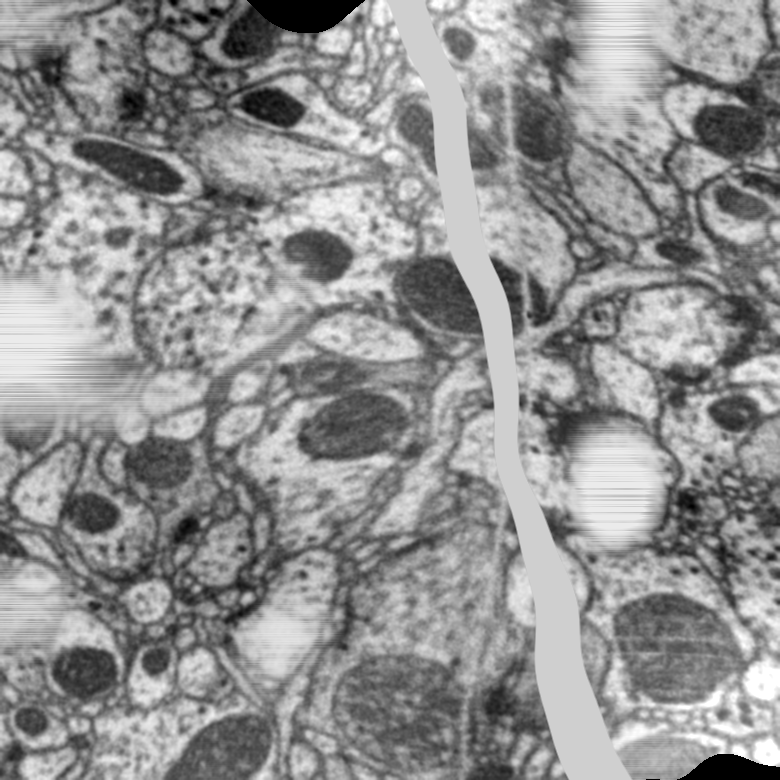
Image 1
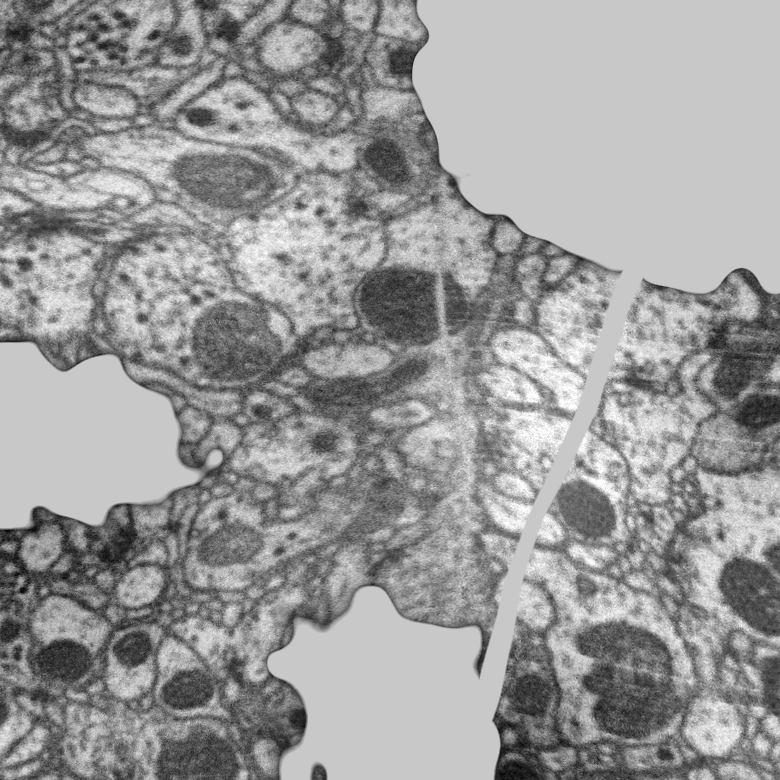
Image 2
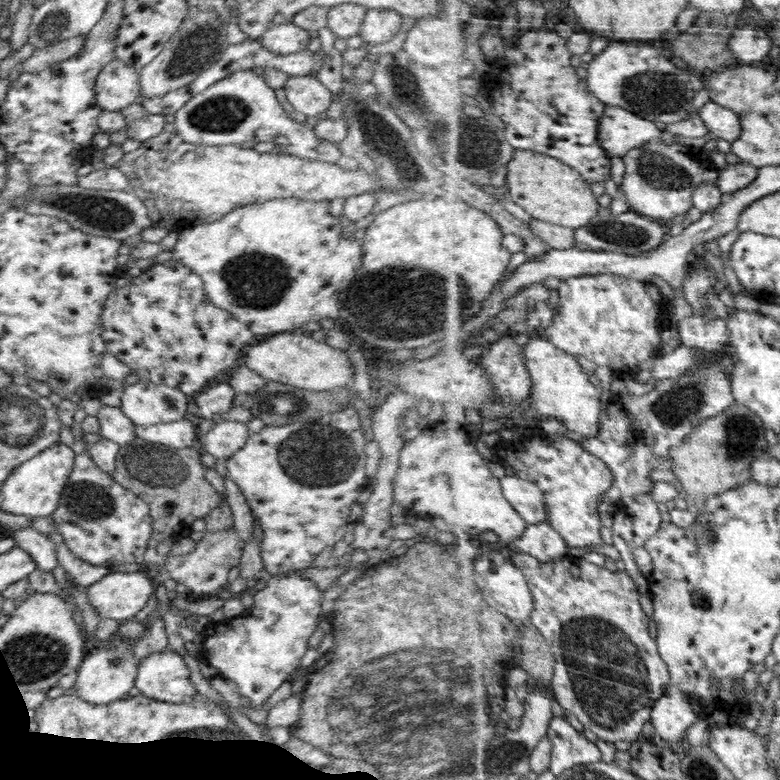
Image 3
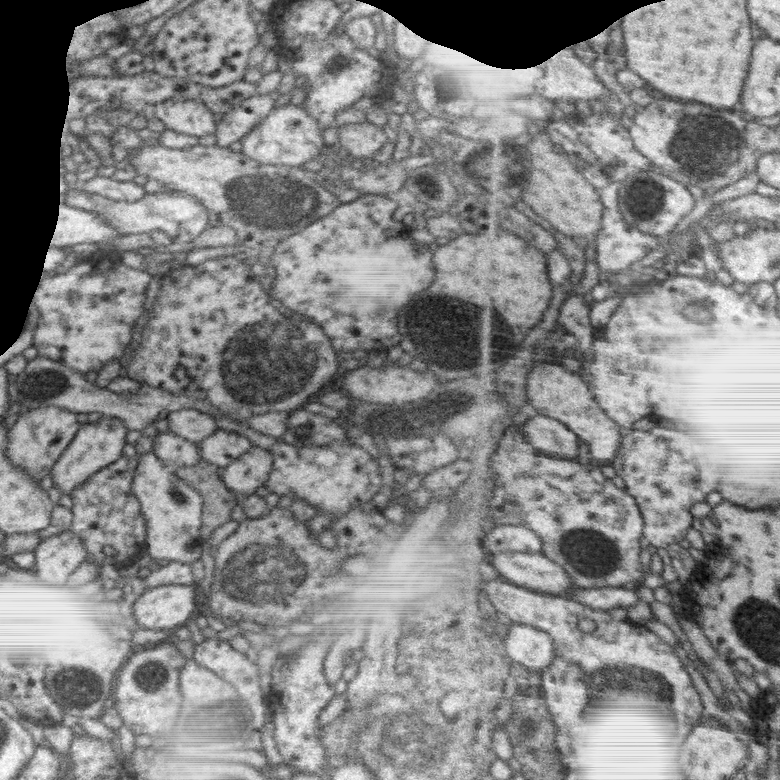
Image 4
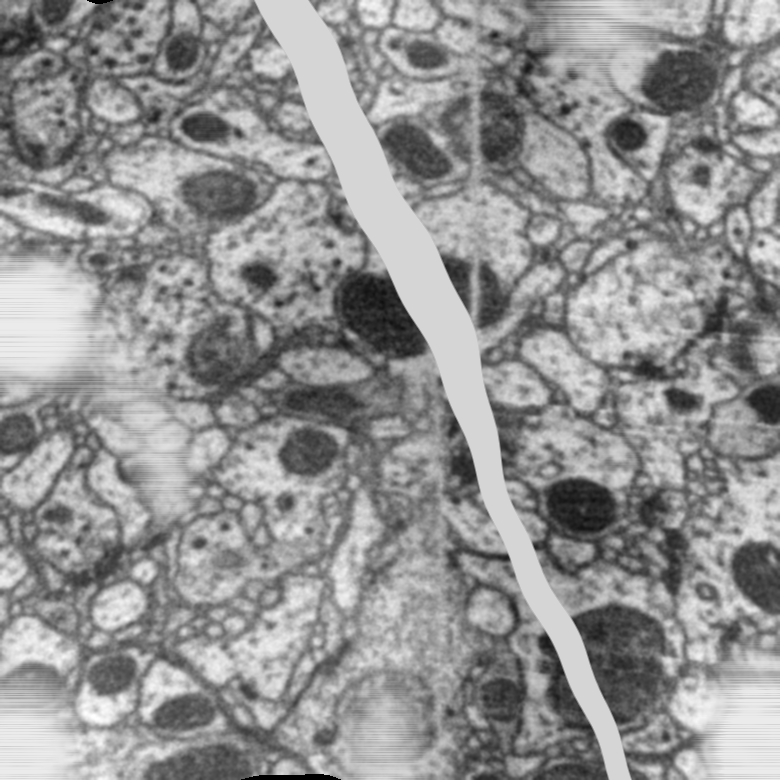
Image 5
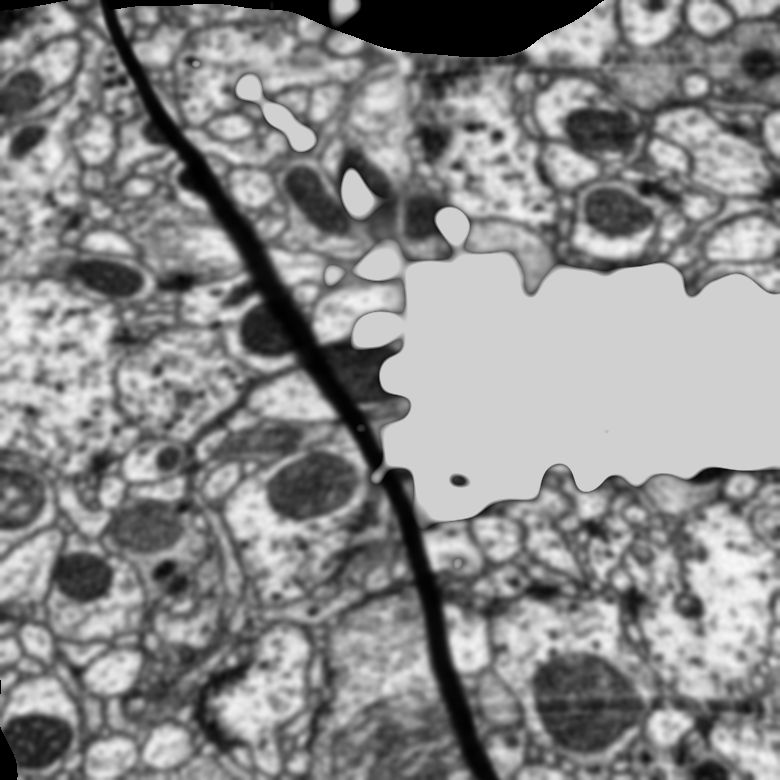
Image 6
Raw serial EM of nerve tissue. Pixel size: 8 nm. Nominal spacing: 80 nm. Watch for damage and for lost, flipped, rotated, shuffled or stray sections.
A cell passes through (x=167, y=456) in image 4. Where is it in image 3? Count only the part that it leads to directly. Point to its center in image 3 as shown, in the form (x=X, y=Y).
(x=115, y=425)

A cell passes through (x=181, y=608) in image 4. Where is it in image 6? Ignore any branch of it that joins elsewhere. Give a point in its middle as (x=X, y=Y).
(x=116, y=673)

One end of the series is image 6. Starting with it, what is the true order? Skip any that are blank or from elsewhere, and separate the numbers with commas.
6, 3, 1, 5, 2, 4

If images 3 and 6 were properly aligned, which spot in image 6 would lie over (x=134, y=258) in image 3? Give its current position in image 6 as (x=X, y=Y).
(x=140, y=321)

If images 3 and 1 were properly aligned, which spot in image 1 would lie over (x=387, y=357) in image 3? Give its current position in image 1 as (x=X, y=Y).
(x=443, y=342)

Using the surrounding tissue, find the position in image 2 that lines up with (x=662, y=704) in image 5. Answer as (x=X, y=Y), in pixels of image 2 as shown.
(x=672, y=723)

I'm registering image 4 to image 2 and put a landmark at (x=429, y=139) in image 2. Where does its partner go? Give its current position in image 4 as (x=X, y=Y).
(x=473, y=169)

